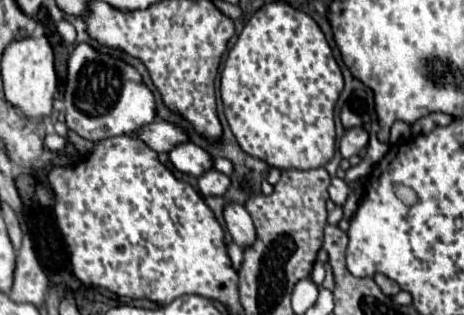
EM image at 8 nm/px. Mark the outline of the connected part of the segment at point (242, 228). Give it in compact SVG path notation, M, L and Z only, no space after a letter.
M235 201L227 203L223 209L223 217L225 217L229 233L233 235L233 241L239 247L247 247L255 241L255 227L253 227L251 215L241 203L235 203Z

